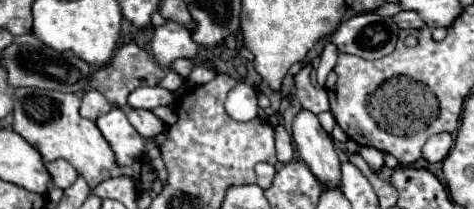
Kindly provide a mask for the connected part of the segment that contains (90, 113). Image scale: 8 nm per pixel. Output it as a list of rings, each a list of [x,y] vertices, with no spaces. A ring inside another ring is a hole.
[[[95,89],[87,91],[81,99],[81,117],[87,117],[91,121],[95,121],[97,117],[105,115],[113,105]]]

